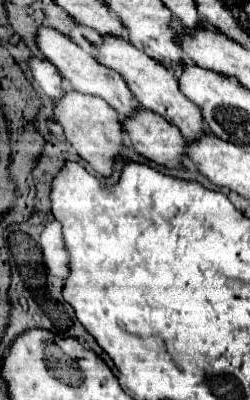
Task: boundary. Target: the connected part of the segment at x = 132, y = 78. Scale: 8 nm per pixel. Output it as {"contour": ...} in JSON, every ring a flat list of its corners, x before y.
{"contour":[[106,36,104,38,104,44,102,46,94,46,96,52,98,52,98,60,120,72,130,90,134,92,134,96,138,98,138,102,142,104,144,110,150,110,154,114,160,114,162,118,166,118,168,122,172,122,174,126,180,128,180,132,184,134,184,138,196,142,200,136,206,134,206,128,204,128,204,122,202,122,202,112,200,112,200,106,192,104,182,92,180,92,180,86,178,86,178,76,166,68,166,66,160,66,156,60,152,60,150,56,146,56,144,52,140,52,138,48,134,48,128,40,120,40,120,38,112,38,112,36]]}

